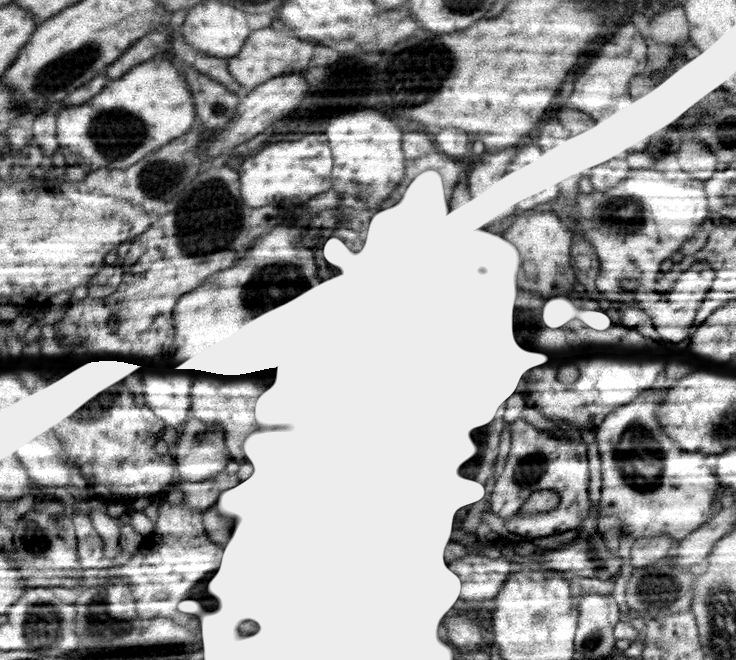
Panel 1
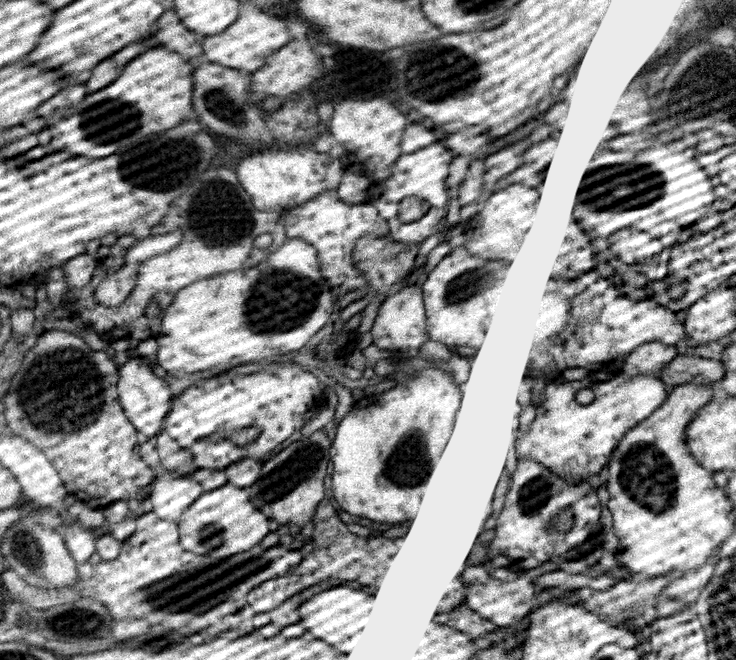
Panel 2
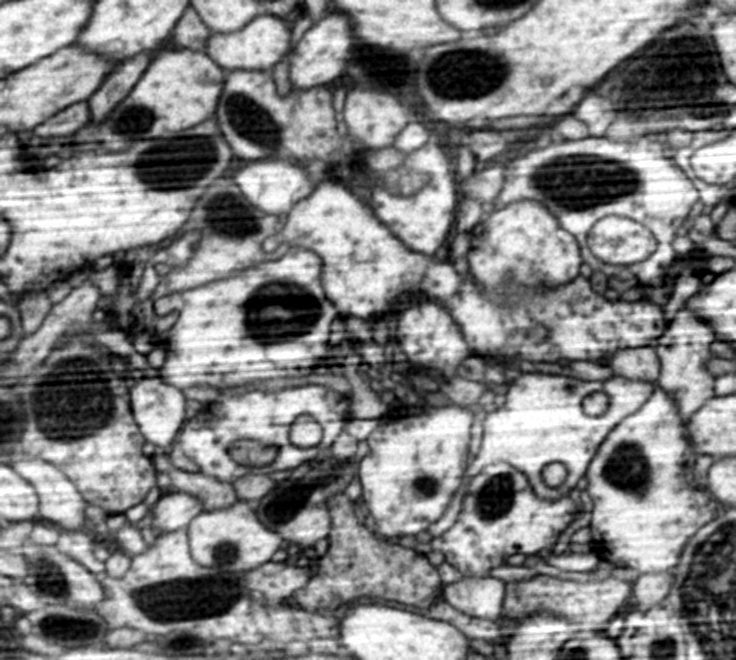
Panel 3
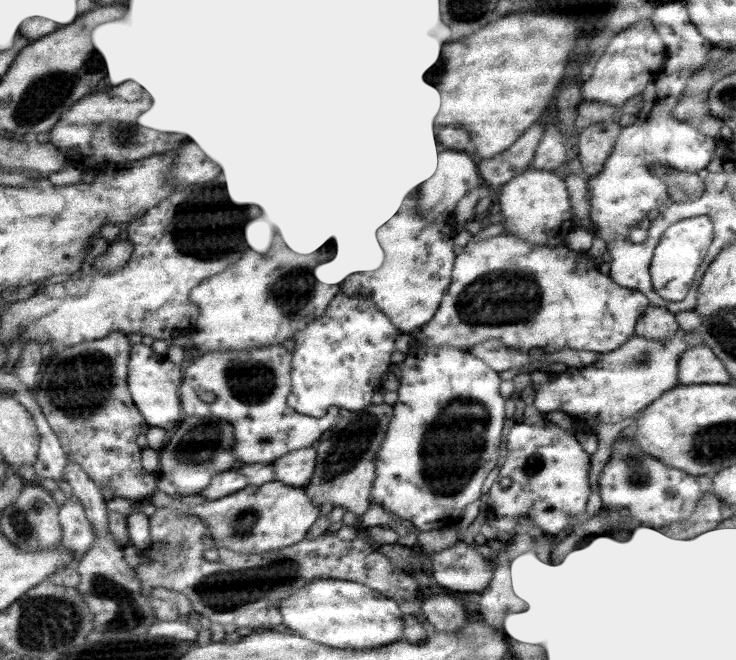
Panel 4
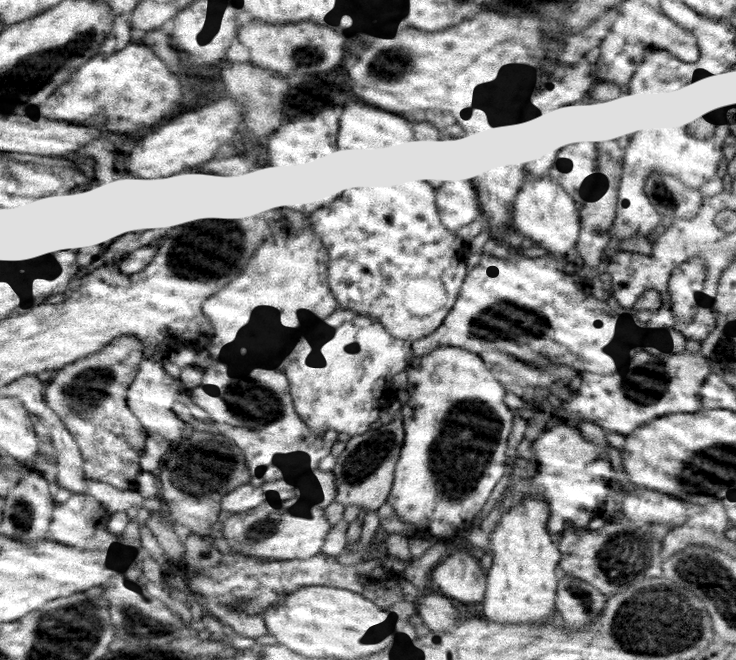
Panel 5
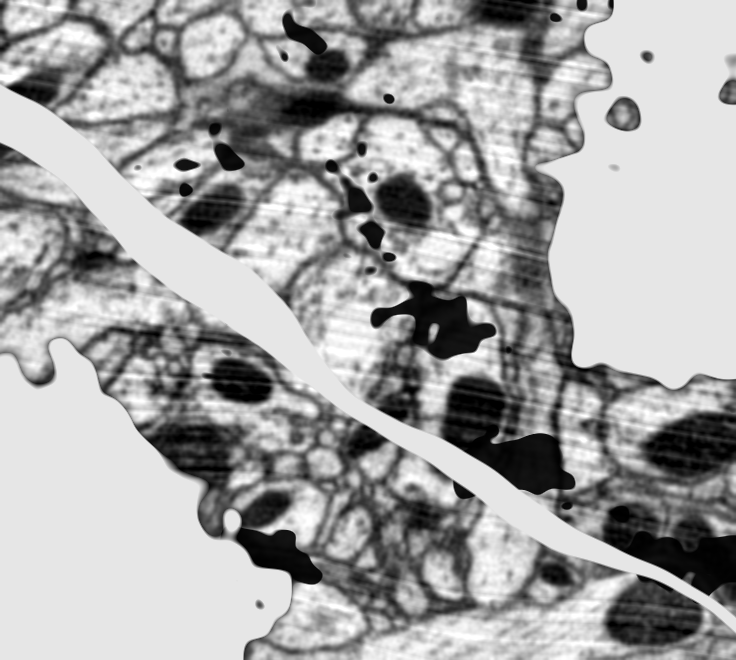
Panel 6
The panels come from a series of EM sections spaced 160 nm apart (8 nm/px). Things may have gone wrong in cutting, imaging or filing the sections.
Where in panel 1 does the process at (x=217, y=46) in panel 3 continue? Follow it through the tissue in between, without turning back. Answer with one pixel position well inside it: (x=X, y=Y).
(x=267, y=55)

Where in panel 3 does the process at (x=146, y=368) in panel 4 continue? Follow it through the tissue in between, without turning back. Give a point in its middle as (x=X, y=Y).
(x=159, y=409)

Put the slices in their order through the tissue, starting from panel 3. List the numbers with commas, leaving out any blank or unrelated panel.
3, 2, 1, 4, 5, 6

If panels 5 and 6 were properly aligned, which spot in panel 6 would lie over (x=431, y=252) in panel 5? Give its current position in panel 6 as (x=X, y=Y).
(x=443, y=206)

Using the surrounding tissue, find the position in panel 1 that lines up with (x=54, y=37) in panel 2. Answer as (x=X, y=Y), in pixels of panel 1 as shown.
(x=59, y=36)

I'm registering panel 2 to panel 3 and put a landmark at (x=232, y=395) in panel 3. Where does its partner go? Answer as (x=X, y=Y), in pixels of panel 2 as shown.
(x=214, y=387)

